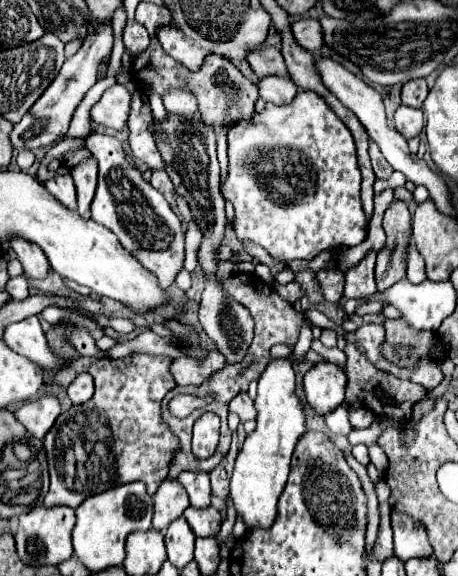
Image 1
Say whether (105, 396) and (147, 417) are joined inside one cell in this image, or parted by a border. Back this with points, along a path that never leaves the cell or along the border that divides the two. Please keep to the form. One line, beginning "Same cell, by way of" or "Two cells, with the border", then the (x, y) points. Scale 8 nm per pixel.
Same cell, by way of (135, 412)

